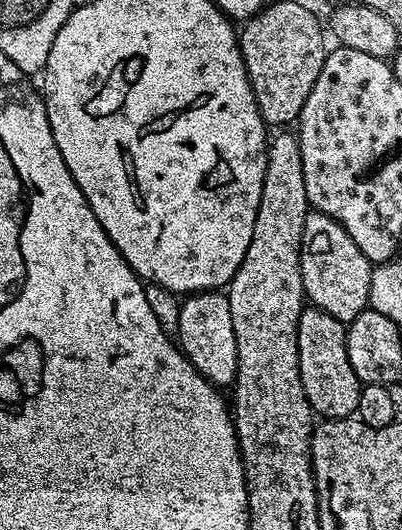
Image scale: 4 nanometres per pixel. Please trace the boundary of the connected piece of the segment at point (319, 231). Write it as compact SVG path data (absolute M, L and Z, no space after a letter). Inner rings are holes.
M307 211L300 254L302 290L313 307L332 314L340 323L349 326L369 305L369 282L372 265L360 246L352 242L348 230L322 212Z

